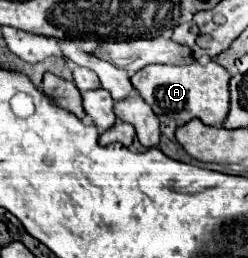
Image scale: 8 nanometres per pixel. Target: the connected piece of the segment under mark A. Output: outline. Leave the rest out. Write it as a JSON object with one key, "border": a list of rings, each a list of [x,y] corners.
{"border":[[[210,61],[206,65],[200,63],[148,65],[136,71],[130,77],[130,81],[156,115],[168,115],[172,119],[182,119],[182,121],[190,121],[198,117],[212,127],[224,125],[224,119],[228,115],[228,105],[230,105],[230,89],[228,89],[230,73],[216,61]]]}

